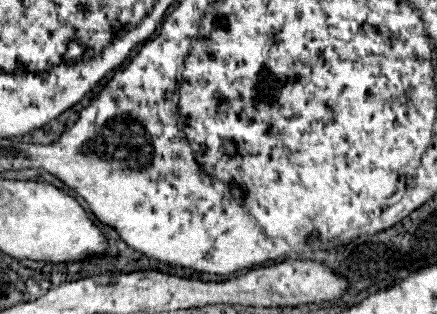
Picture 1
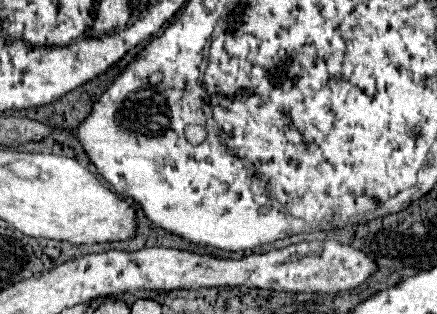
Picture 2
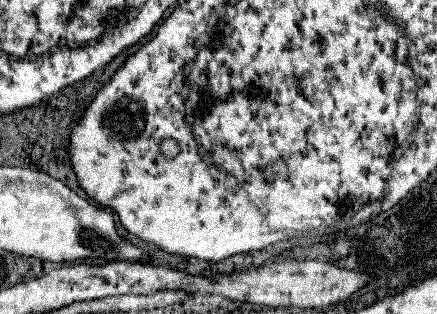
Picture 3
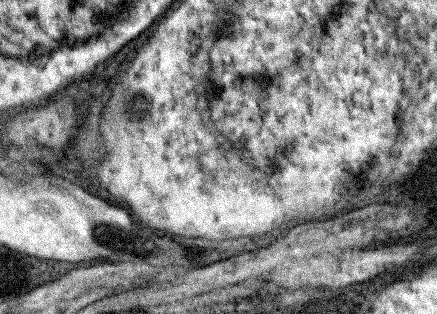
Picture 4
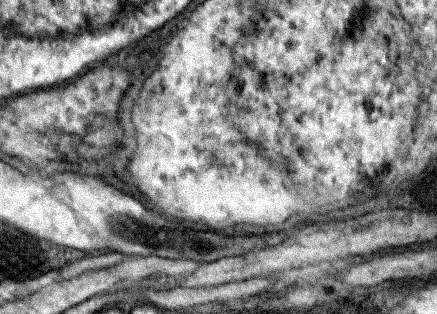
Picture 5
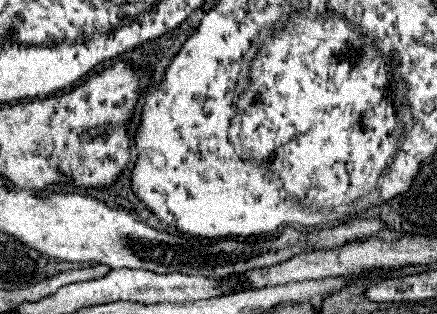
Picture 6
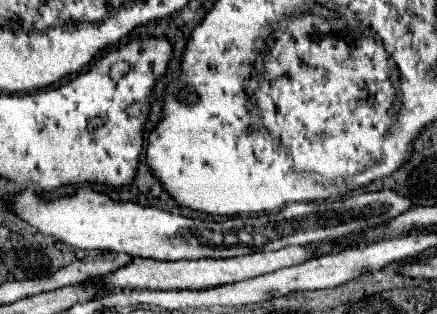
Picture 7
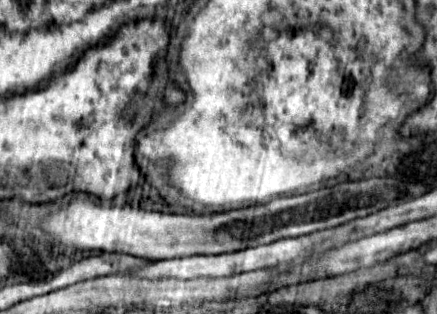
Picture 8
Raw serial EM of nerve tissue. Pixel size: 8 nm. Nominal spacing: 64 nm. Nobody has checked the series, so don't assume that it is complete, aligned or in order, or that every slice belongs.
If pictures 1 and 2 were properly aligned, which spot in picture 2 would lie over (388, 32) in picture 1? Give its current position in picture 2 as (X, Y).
(410, 19)

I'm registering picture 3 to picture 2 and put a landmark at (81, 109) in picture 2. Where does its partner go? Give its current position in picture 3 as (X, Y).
(56, 122)

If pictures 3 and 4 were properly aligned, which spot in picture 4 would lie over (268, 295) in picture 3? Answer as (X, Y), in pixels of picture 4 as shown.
(286, 280)

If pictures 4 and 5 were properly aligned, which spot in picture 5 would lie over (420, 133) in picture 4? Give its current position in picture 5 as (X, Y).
(436, 141)

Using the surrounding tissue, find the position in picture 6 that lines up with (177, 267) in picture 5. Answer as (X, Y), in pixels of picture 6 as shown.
(166, 282)

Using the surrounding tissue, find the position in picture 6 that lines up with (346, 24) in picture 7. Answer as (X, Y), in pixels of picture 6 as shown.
(343, 44)

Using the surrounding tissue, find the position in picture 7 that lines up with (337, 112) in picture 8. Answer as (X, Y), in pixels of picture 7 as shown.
(351, 121)

